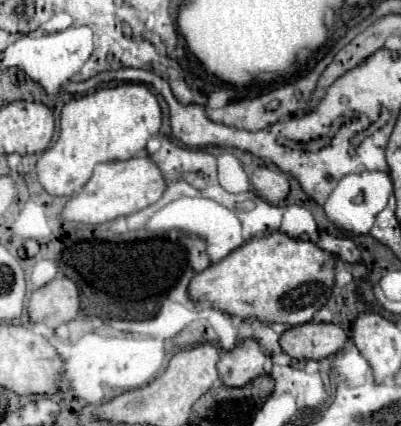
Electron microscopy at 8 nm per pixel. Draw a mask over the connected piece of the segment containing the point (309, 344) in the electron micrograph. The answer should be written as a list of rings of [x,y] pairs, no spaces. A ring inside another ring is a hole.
[[[308,322],[294,326],[280,336],[282,350],[294,360],[322,360],[336,354],[346,342],[346,332],[328,322]]]

